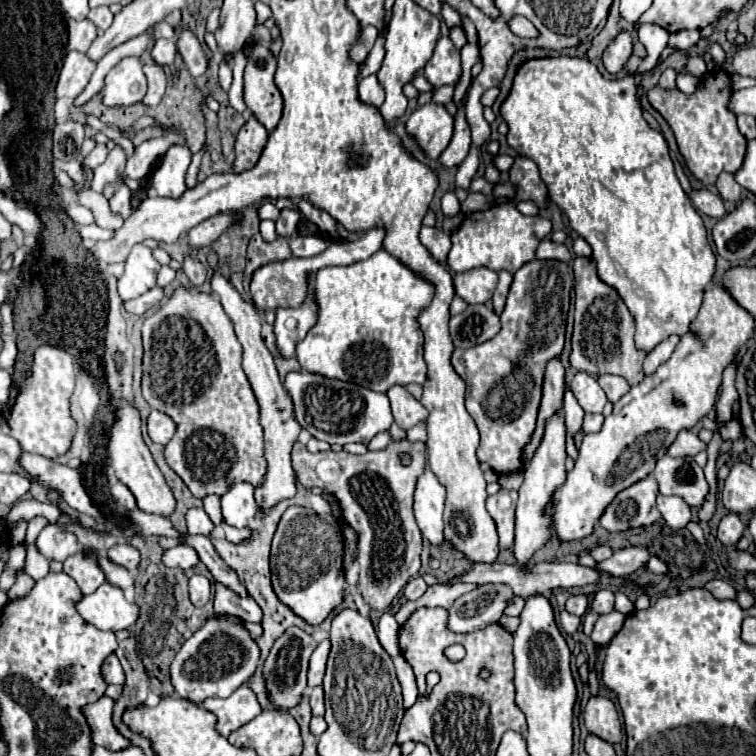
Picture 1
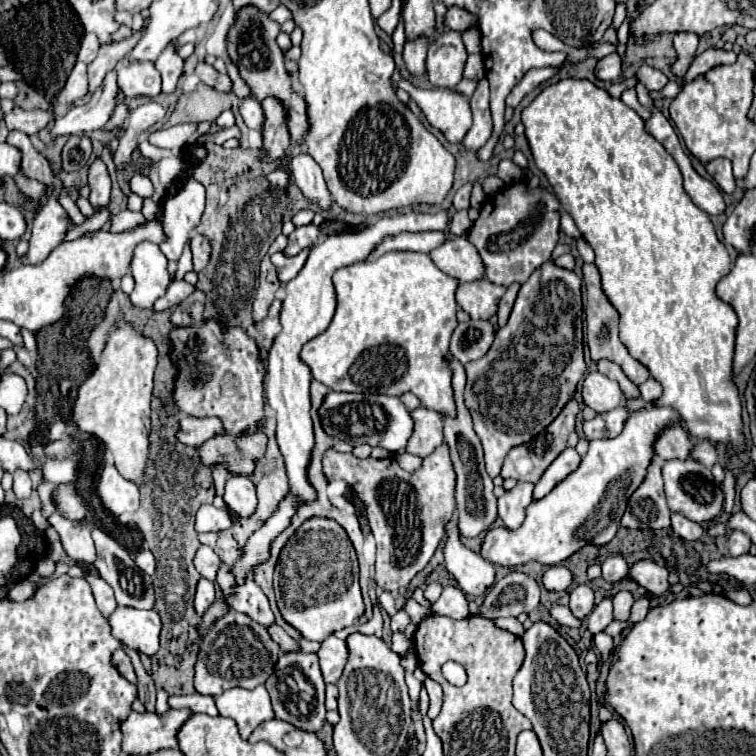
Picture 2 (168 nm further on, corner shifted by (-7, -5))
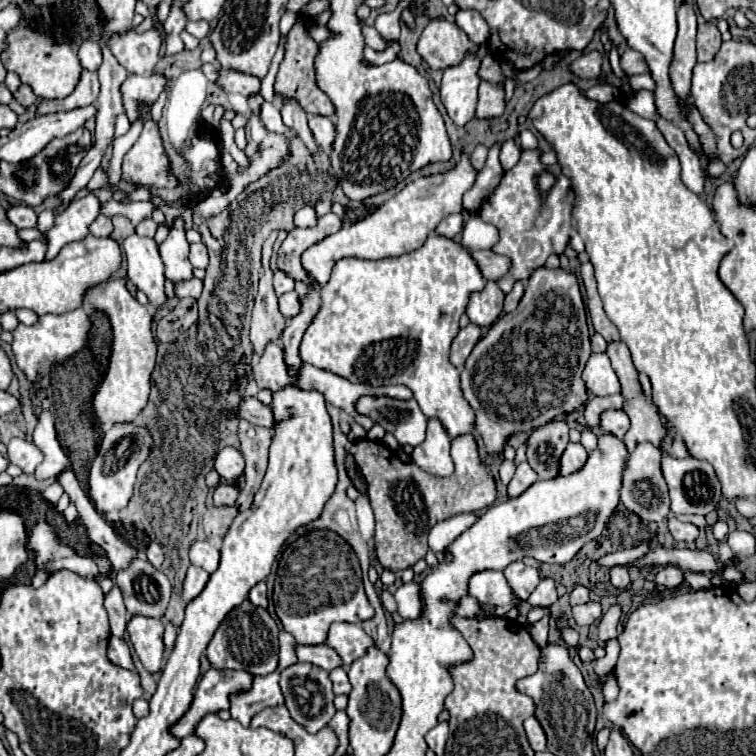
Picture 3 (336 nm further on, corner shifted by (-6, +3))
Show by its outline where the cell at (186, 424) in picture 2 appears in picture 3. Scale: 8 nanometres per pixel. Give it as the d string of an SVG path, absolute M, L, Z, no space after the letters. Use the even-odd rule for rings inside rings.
M243 398L243 404L239 406L237 416L245 418L245 420L257 424L257 426L265 426L265 428L273 428L275 426L273 408L265 406L257 398Z

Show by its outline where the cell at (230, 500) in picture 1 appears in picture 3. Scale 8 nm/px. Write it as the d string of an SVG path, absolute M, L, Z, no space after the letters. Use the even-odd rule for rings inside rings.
M227 446L219 452L219 456L215 458L215 470L219 472L219 476L225 482L235 482L239 480L239 476L243 474L245 468L245 460L241 456L241 452L233 446Z

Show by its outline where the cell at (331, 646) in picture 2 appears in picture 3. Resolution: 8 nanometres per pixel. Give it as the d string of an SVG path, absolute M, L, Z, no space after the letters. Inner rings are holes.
M333 624L325 644L339 652L345 666L361 658L367 652L367 648L375 646L375 642L363 632L361 624Z

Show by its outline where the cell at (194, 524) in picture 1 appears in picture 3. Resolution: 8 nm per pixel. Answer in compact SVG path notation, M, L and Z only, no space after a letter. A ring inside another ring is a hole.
M219 482L215 488L215 504L217 506L231 506L235 504L235 498L239 496L239 484L237 482Z

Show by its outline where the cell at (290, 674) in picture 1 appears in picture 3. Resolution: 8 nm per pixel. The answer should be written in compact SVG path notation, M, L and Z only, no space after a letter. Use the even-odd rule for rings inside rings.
M293 664L285 670L281 670L281 690L285 696L285 706L289 708L289 714L295 722L299 722L301 726L305 726L311 734L319 732L325 724L329 724L329 720L333 718L335 710L335 694L331 688L331 680L329 680L329 672L315 668L313 664Z

